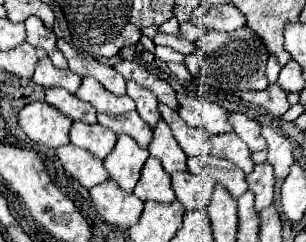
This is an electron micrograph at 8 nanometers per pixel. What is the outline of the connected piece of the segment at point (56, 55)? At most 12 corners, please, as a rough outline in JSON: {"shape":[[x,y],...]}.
{"shape":[[38,17],[24,21],[26,41],[42,47],[58,69],[68,67],[56,35]]}

